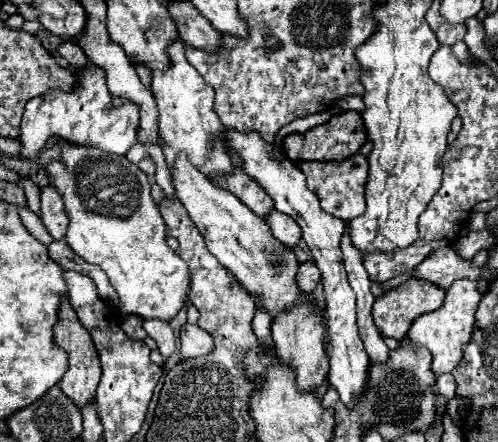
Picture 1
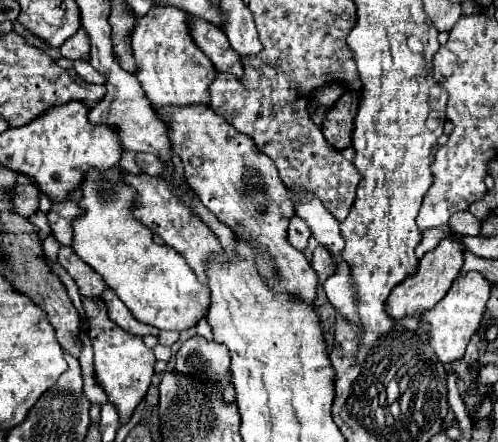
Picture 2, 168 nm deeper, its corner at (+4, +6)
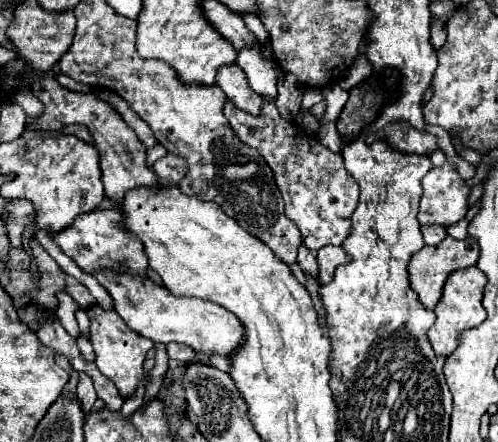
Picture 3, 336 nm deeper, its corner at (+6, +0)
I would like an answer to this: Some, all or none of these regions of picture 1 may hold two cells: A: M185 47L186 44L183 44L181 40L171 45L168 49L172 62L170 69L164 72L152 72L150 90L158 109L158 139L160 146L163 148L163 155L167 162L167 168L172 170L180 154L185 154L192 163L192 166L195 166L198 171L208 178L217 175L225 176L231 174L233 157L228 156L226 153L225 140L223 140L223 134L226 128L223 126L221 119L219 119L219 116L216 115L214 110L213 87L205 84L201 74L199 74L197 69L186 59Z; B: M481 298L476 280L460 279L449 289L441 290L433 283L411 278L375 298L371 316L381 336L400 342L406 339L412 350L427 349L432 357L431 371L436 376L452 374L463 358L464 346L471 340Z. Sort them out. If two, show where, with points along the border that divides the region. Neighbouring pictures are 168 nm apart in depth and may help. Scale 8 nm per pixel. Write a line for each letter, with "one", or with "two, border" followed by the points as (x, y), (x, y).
A: one
B: two, border (445, 290), (442, 304), (433, 310), (419, 315), (410, 324), (405, 333), (405, 338)

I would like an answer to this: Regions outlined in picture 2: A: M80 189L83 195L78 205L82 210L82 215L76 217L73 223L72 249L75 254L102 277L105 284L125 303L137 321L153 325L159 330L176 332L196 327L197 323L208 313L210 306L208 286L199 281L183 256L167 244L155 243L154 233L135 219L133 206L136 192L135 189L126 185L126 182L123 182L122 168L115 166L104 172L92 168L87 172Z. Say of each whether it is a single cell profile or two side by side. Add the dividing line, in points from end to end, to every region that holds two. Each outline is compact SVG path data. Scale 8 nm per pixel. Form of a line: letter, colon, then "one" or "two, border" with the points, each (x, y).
A: one

